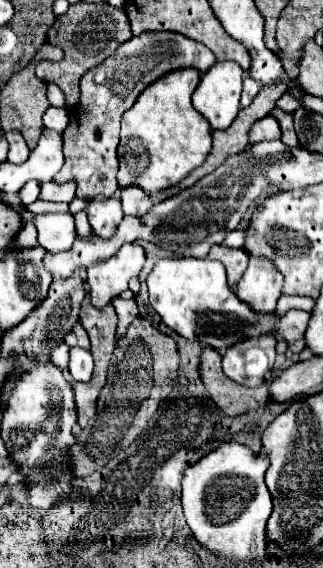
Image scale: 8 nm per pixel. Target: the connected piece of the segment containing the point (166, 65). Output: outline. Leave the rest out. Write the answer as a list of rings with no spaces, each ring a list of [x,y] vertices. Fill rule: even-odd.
[[[147,31],[119,45],[111,57],[81,77],[81,101],[69,109],[69,127],[63,131],[65,165],[53,177],[53,183],[73,181],[77,185],[75,195],[85,201],[93,201],[97,195],[113,197],[119,187],[115,175],[119,167],[117,143],[121,115],[137,101],[145,85],[161,75],[181,67],[197,67],[205,73],[215,61],[215,55],[205,45],[171,31]]]

